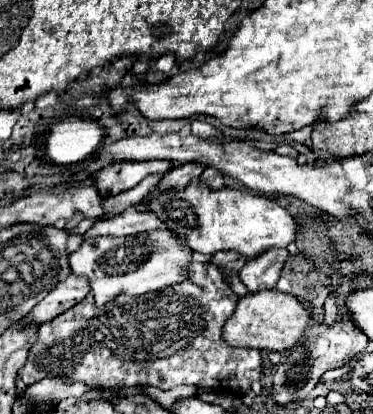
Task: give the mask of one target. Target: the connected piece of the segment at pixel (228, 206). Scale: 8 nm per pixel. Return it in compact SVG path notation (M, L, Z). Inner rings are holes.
M199 180L183 190L163 192L151 202L151 212L155 212L167 226L179 236L185 236L191 250L201 254L213 254L219 250L235 250L247 260L261 256L269 248L287 248L297 240L297 224L291 214L279 204L271 202L261 194L241 192L233 188L209 190Z

